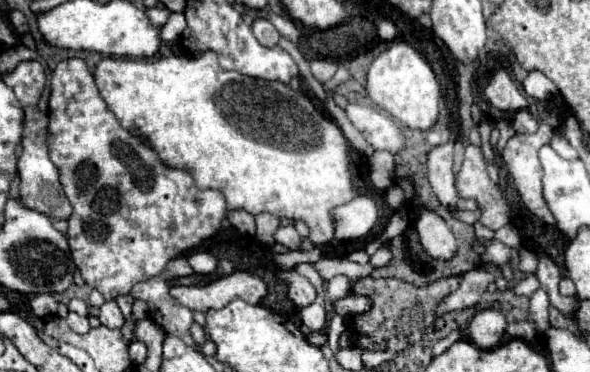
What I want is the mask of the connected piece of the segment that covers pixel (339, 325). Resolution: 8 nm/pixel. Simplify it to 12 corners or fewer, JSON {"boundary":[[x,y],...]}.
{"boundary":[[334,316],[328,344],[340,350],[340,336],[348,330],[342,316]]}

